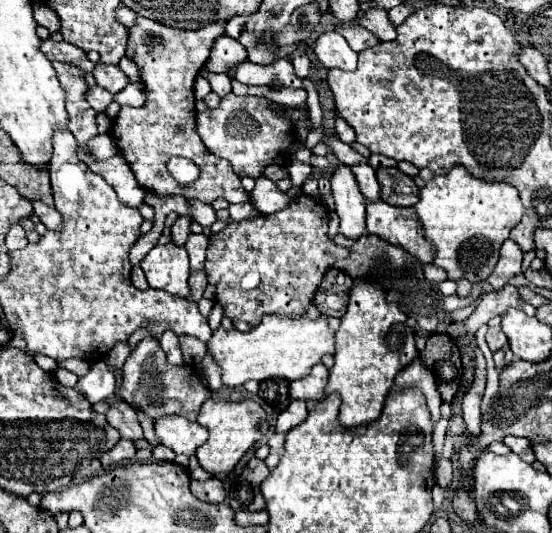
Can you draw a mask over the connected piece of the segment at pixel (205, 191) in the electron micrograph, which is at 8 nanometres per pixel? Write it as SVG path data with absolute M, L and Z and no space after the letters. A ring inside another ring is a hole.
M137 17L137 25L131 29L127 57L139 65L147 103L139 109L127 105L121 107L119 117L113 121L113 137L119 151L129 161L139 185L151 193L183 195L203 203L213 203L219 197L229 203L249 201L249 193L241 187L241 179L233 173L231 163L209 153L195 131L193 83L201 67L207 63L215 39L223 33L225 21L207 25L199 31L181 31L143 17ZM171 157L185 157L195 163L199 167L199 177L189 185L177 183L167 171L167 161Z

